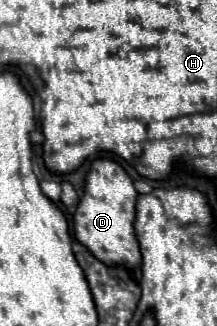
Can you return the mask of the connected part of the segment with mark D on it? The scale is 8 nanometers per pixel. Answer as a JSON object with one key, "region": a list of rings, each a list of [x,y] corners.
{"region":[[[96,158],[86,174],[84,196],[74,212],[74,236],[104,264],[124,264],[128,268],[140,266],[140,248],[134,232],[138,192],[126,170],[108,158]]]}

